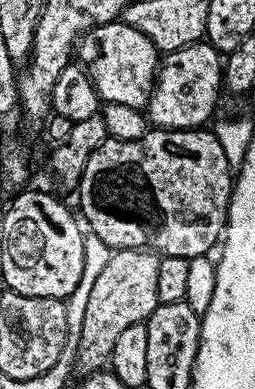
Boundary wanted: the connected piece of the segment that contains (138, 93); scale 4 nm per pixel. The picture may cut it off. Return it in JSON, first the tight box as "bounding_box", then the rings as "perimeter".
{"bounding_box":[78,20,158,110],"perimeter":[[[123,20],[93,26],[79,39],[78,58],[87,70],[88,79],[94,84],[101,103],[126,104],[126,108],[135,110],[147,107],[152,83],[156,80],[158,51],[150,39],[138,32],[138,28],[130,28],[130,24]]]}

